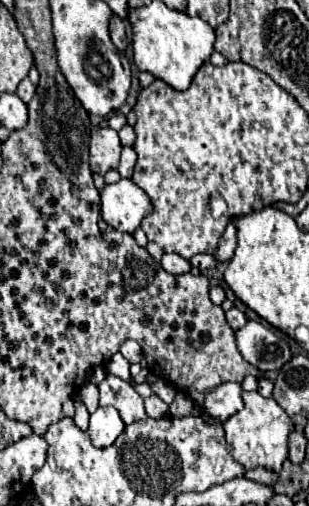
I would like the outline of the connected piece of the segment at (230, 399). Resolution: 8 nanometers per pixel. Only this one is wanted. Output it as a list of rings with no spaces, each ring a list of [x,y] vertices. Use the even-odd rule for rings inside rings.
[[[222,383],[210,395],[206,395],[204,411],[220,421],[226,421],[230,415],[238,413],[244,407],[242,403],[242,387],[240,383]]]

